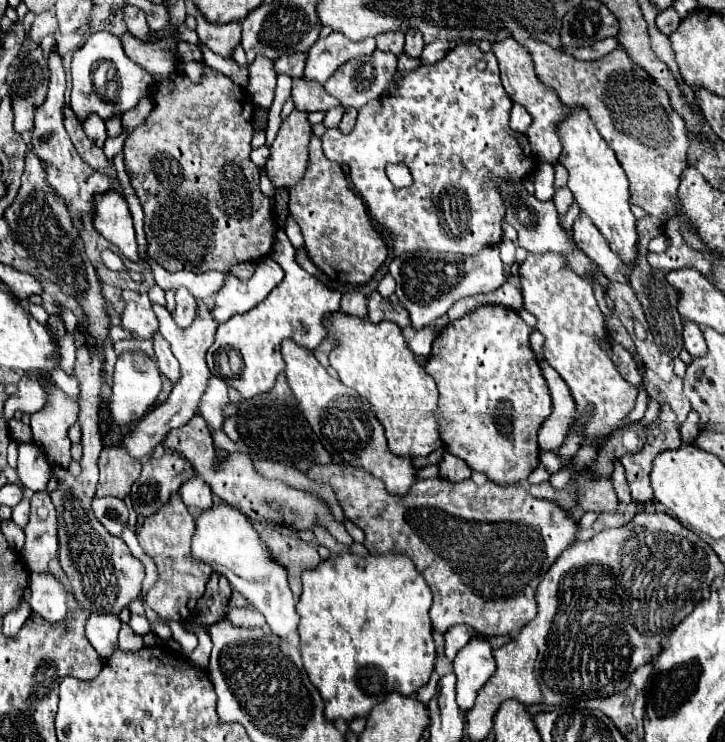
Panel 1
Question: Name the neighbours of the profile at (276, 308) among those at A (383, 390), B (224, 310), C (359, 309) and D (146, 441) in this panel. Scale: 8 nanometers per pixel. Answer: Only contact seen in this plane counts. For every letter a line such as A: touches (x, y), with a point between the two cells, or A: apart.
A: touches (323, 320)
B: touches (267, 296)
C: touches (340, 302)
D: touches (215, 334)

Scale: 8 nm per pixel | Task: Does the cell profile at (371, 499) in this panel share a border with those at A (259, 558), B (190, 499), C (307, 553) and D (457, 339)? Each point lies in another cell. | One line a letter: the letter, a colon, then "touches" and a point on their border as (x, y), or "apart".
A: apart
B: apart
C: apart
D: touches (505, 485)

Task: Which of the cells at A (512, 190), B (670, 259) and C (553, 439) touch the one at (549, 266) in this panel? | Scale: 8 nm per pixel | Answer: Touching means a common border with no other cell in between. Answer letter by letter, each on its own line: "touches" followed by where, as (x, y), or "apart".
A: touches (565, 263)
B: apart
C: touches (565, 383)

